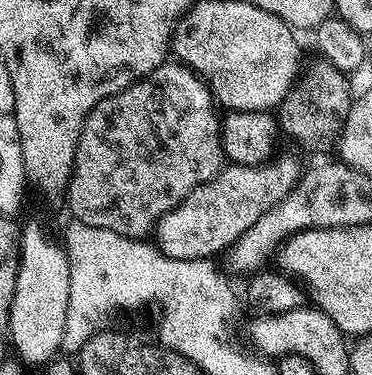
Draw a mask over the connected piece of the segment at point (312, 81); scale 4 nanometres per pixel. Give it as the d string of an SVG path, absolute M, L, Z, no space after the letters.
M316 59L304 66L299 80L283 98L279 106L279 129L293 141L298 141L305 149L313 153L325 153L334 148L341 128L349 114L351 96L349 97L350 78L340 73L330 61Z

